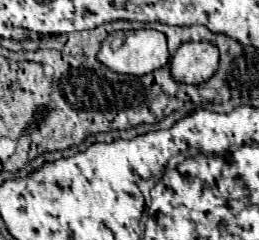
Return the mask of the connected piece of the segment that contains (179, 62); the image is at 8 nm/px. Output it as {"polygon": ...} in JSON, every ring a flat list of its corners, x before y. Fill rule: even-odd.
{"polygon":[[187,41,171,59,171,75,177,81,197,85,213,77,219,63,219,49,211,41]]}

